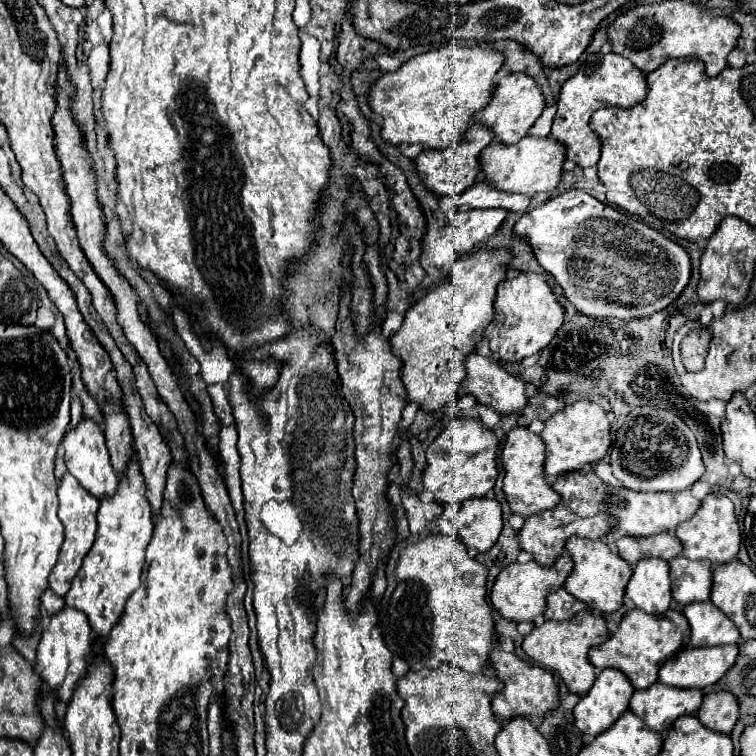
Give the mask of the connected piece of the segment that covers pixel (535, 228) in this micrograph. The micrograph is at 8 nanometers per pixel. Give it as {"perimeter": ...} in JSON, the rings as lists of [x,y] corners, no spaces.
{"perimeter":[[[570,189],[534,211],[524,213],[514,225],[514,235],[530,245],[538,263],[556,279],[566,299],[584,315],[618,317],[624,321],[648,317],[668,307],[690,279],[690,257],[678,243],[580,189]]]}

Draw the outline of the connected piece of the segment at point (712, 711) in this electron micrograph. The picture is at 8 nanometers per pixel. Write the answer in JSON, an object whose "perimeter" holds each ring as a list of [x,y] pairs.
{"perimeter":[[[726,691],[706,695],[696,717],[704,727],[728,735],[738,721],[738,701],[732,693]]]}

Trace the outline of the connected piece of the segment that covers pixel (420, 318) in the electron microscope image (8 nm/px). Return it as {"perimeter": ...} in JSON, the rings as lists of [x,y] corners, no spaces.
{"perimeter":[[[506,249],[478,251],[458,257],[447,272],[445,270],[446,278],[454,272],[452,279],[430,291],[406,311],[404,323],[392,335],[390,345],[392,355],[402,361],[400,381],[404,383],[408,403],[418,403],[422,411],[432,413],[456,395],[466,377],[464,359],[474,351],[474,345],[482,339],[484,327],[494,317],[492,305],[496,287],[506,279],[508,261],[510,253]]]}

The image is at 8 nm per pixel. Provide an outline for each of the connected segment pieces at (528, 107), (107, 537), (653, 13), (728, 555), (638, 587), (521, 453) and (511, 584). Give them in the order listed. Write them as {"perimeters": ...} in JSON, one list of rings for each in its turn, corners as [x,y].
{"perimeters":[[[[510,73],[500,79],[500,83],[492,89],[488,105],[484,109],[476,111],[472,115],[472,119],[490,127],[498,141],[502,141],[506,145],[514,145],[528,133],[528,129],[534,125],[534,121],[542,115],[544,107],[546,107],[544,97],[542,97],[538,85],[534,83],[534,79],[528,77],[526,73]]],[[[132,459],[124,477],[118,483],[116,495],[100,503],[94,545],[84,557],[84,563],[64,597],[68,607],[78,609],[88,617],[96,639],[108,637],[112,627],[120,621],[126,599],[132,595],[132,591],[136,591],[136,587],[140,587],[144,551],[152,539],[152,531],[152,513],[148,501],[144,499],[144,479],[140,475],[136,459]]],[[[664,1],[634,7],[618,15],[606,29],[606,35],[612,43],[612,51],[630,59],[642,73],[656,71],[668,59],[696,57],[704,61],[706,73],[716,77],[726,69],[726,57],[736,47],[740,37],[740,27],[726,17],[710,15],[696,5],[684,1]]],[[[710,493],[696,515],[676,529],[676,537],[682,543],[682,555],[688,559],[708,559],[712,563],[728,563],[738,555],[740,549],[740,529],[734,513],[734,503],[722,493]]],[[[640,559],[626,585],[626,597],[644,613],[664,613],[672,605],[668,563],[664,559]]],[[[514,427],[506,435],[506,443],[502,449],[502,465],[506,469],[504,477],[504,493],[512,513],[520,517],[530,517],[544,509],[552,509],[558,505],[560,495],[550,487],[544,477],[544,443],[540,435],[532,433],[528,427]]],[[[562,553],[552,567],[542,567],[536,561],[528,561],[528,563],[512,563],[508,567],[504,567],[496,581],[494,587],[490,591],[490,603],[492,607],[508,621],[534,621],[536,615],[542,615],[544,607],[546,607],[546,597],[556,591],[558,587],[564,585],[566,577],[570,575],[574,563],[570,559],[568,553]]]]}

